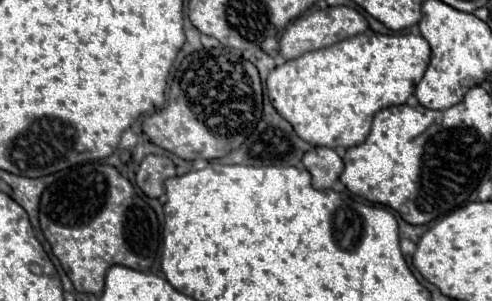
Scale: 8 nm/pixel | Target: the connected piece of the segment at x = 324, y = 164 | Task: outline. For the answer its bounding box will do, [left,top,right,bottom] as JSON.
[302,147,344,189]

